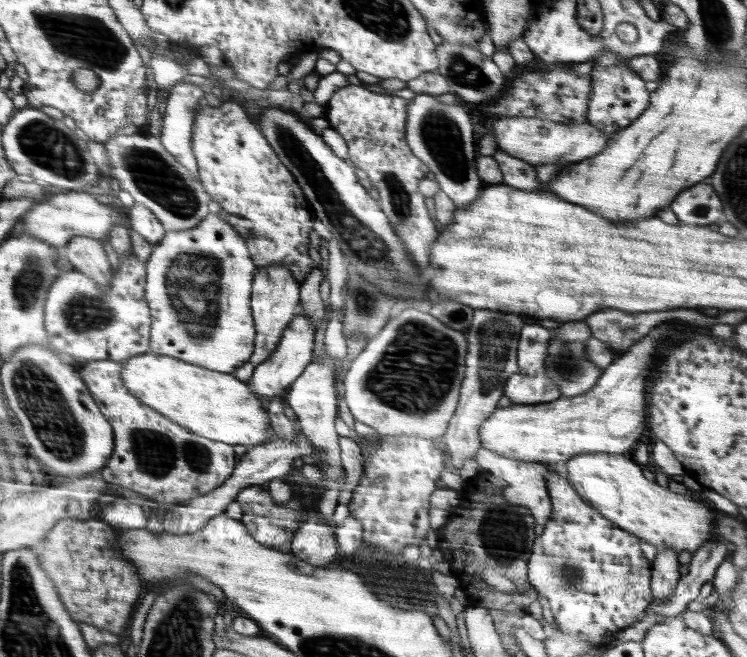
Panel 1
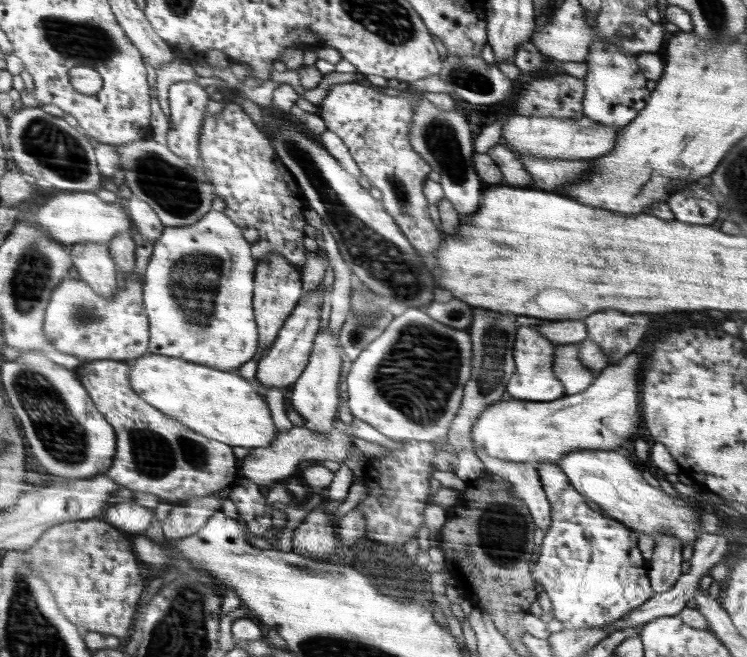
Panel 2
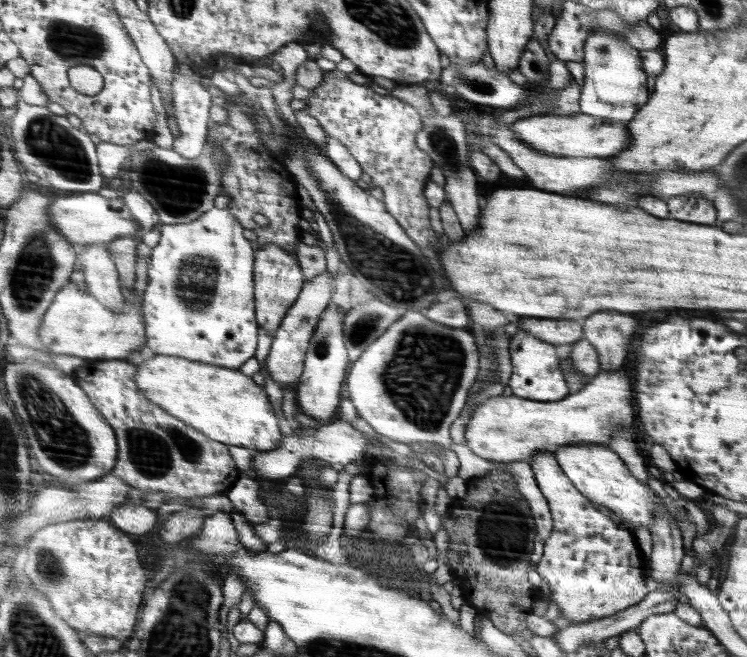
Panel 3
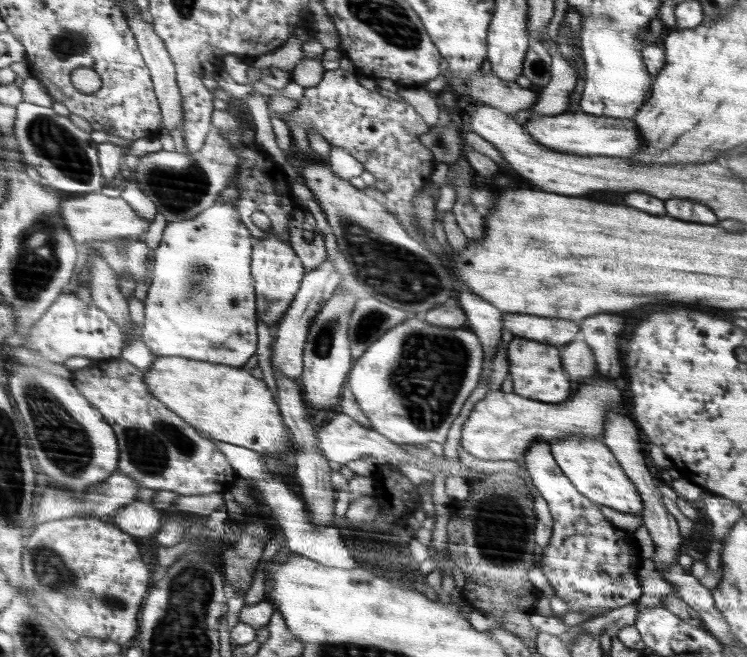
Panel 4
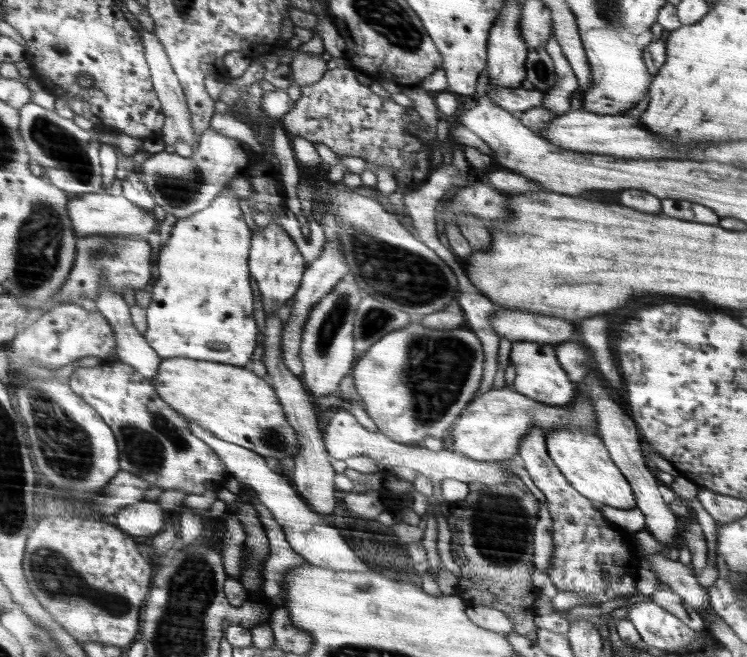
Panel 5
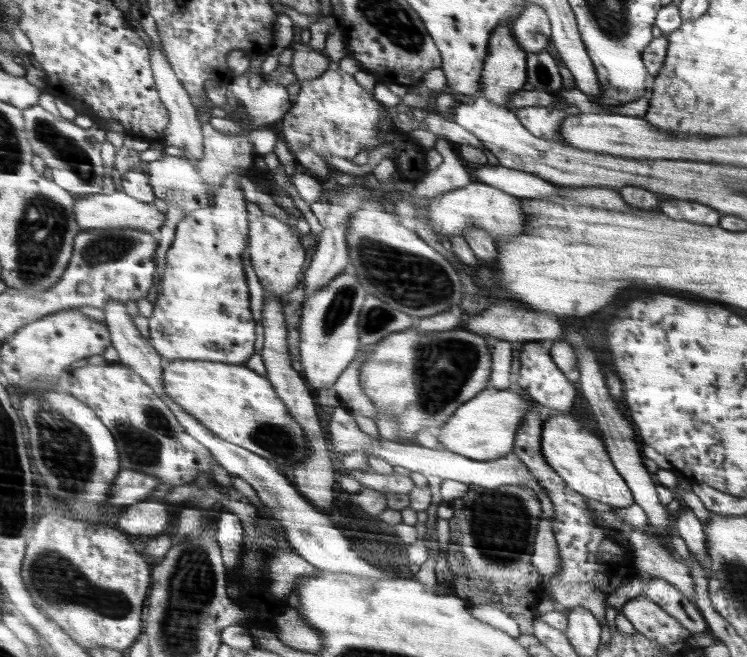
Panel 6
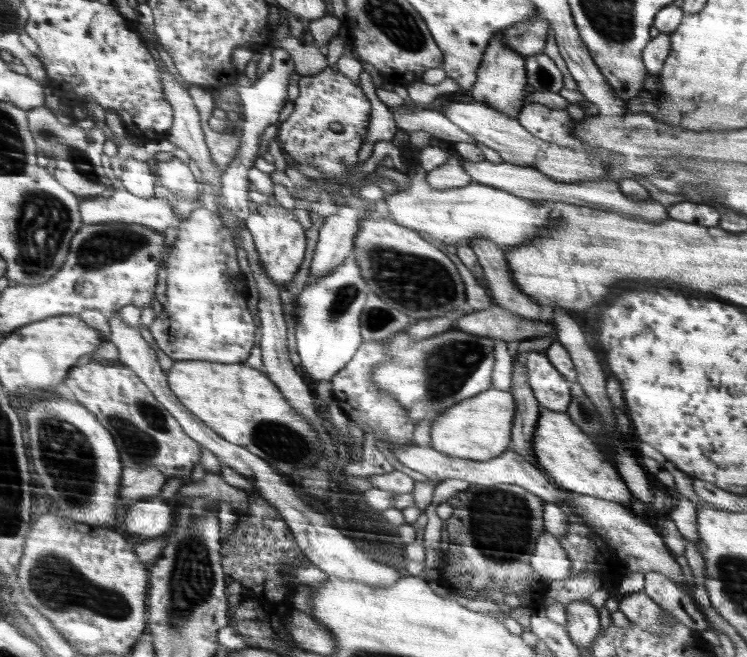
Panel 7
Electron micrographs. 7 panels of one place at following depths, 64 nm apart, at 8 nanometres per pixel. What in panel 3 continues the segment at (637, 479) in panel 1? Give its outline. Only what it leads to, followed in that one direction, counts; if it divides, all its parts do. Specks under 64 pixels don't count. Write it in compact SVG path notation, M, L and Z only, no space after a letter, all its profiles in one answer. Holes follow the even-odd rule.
M563 444L555 450L555 460L571 484L587 496L593 504L601 504L621 516L633 530L647 528L653 518L655 502L659 500L647 486L643 486L625 466L625 462L607 446L601 444Z

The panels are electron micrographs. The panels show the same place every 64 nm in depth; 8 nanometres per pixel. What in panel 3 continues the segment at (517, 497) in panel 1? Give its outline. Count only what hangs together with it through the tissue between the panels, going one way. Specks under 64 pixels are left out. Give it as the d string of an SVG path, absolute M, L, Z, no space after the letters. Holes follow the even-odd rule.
M511 462L503 470L511 472L515 476L515 484L519 486L521 496L529 502L529 508L535 514L537 536L539 536L541 542L545 542L553 532L553 518L551 518L551 510L549 510L547 500L543 498L541 490L537 488L537 482L533 478L531 466L527 462Z

